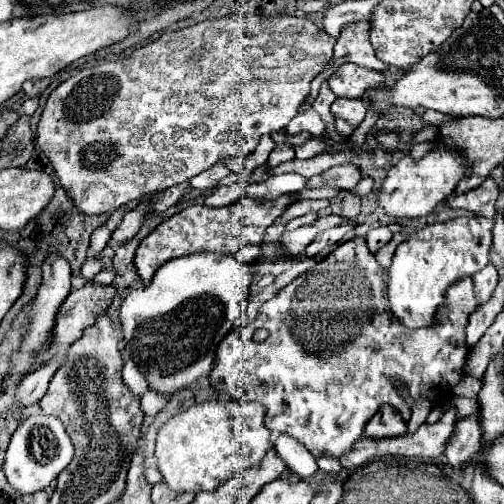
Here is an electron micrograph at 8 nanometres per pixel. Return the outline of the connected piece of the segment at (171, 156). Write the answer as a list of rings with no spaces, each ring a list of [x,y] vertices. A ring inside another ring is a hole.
[[[246,15],[238,21],[234,17],[224,17],[224,19],[210,19],[202,21],[198,25],[180,29],[180,31],[170,31],[160,35],[156,41],[142,45],[132,51],[132,55],[116,59],[116,61],[106,61],[94,67],[86,67],[60,83],[48,97],[46,107],[42,111],[40,123],[38,123],[38,147],[50,161],[60,185],[68,193],[68,197],[74,201],[76,209],[82,215],[102,215],[106,211],[114,211],[130,201],[138,201],[150,193],[156,193],[160,189],[168,189],[172,185],[184,183],[192,179],[194,175],[210,169],[216,161],[226,159],[226,157],[246,157],[250,155],[256,145],[260,143],[262,135],[268,135],[272,131],[284,129],[288,121],[298,115],[298,107],[304,103],[306,95],[310,93],[310,81],[324,69],[324,65],[333,56],[333,48],[336,40],[322,29],[318,29],[310,19],[306,17],[290,17],[290,15]]]

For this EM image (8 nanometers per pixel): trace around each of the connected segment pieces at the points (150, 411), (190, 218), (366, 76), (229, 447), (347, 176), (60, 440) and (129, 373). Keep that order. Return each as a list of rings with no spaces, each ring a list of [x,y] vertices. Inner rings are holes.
[[[148,389],[144,395],[142,395],[142,411],[150,417],[158,415],[158,411],[168,403],[168,397],[164,393],[158,393],[154,389]]]
[[[290,195],[276,199],[274,203],[258,203],[250,197],[240,197],[234,205],[226,207],[206,207],[206,205],[190,205],[184,211],[172,215],[164,223],[160,223],[138,247],[136,251],[136,271],[144,285],[148,285],[158,271],[170,259],[184,257],[198,251],[218,251],[218,253],[238,253],[244,245],[260,245],[264,239],[264,231],[274,223],[276,217],[282,215],[286,205],[290,205]]]
[[[354,63],[342,65],[328,79],[330,89],[338,97],[350,97],[350,99],[362,97],[362,91],[366,91],[366,87],[378,87],[382,83],[384,83],[382,73],[378,73],[374,69],[366,69],[366,67],[354,65]]]
[[[214,399],[194,405],[166,421],[158,431],[154,455],[168,487],[176,493],[214,491],[234,473],[260,465],[272,447],[264,413],[262,403]]]
[[[338,165],[338,167],[330,167],[328,171],[324,171],[322,175],[314,175],[308,179],[306,187],[314,189],[314,187],[338,187],[342,191],[352,191],[358,183],[360,183],[360,171],[358,165]]]
[[[38,413],[28,417],[12,435],[8,451],[6,451],[6,463],[4,473],[8,477],[8,483],[16,487],[20,493],[36,493],[46,489],[60,471],[66,469],[66,465],[72,461],[74,447],[70,443],[70,437],[62,425],[60,419],[54,415]],[[36,461],[48,461],[48,463],[36,463]]]
[[[128,359],[126,363],[124,363],[124,371],[122,371],[122,379],[124,379],[124,383],[126,383],[126,387],[134,393],[134,395],[142,395],[146,389],[148,389],[148,383],[146,383],[146,377],[142,375],[142,371],[140,371],[140,367],[132,361],[132,359]]]

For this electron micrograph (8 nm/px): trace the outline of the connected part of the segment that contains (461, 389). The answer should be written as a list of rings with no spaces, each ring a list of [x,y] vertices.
[[[464,375],[462,381],[458,383],[458,387],[454,387],[454,395],[470,395],[470,397],[476,397],[476,393],[480,391],[480,385],[482,381],[472,377],[472,375]]]

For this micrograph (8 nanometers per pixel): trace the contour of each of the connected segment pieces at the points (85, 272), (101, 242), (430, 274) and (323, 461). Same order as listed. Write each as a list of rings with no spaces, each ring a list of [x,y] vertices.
[[[86,259],[86,263],[84,263],[82,269],[80,269],[80,275],[82,275],[86,281],[92,281],[98,271],[102,271],[102,263],[96,261],[96,259]]]
[[[102,225],[102,227],[98,227],[94,233],[92,233],[92,241],[90,241],[90,249],[88,249],[88,257],[94,257],[94,255],[98,255],[104,247],[106,247],[106,243],[108,243],[108,239],[112,237],[112,231],[106,227],[106,225]]]
[[[474,215],[454,217],[444,223],[434,223],[414,231],[402,241],[388,269],[388,299],[390,309],[402,325],[416,329],[432,323],[436,307],[444,301],[444,291],[462,275],[474,275],[488,265],[492,247],[492,231],[484,229]]]
[[[320,457],[318,459],[318,467],[326,473],[340,473],[342,471],[342,465],[338,459],[332,459],[332,457]]]

